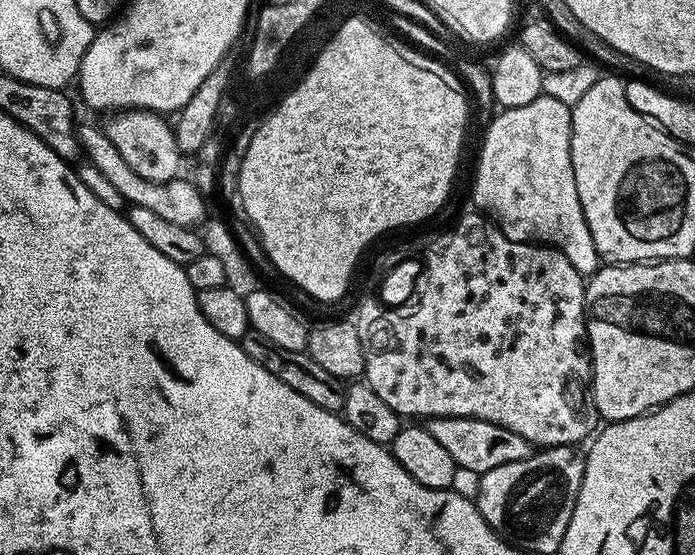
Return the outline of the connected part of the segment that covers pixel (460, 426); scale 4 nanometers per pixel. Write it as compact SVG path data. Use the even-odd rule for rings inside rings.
M433 416L427 421L426 427L428 433L448 451L450 458L454 458L457 468L474 470L481 474L498 470L498 466L506 466L510 462L522 462L530 458L534 451L534 445L522 438L522 434L514 434L514 430L506 430L506 426L498 426L482 418Z

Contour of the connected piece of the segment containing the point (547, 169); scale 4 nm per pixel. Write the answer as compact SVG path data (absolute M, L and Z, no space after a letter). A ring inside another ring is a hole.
M541 94L526 106L505 108L492 120L484 136L484 149L480 152L480 165L476 168L476 181L472 184L472 200L481 213L487 214L513 242L542 244L557 248L578 270L578 274L591 278L600 271L602 261L594 246L590 226L584 217L582 202L578 198L578 186L572 165L572 109Z

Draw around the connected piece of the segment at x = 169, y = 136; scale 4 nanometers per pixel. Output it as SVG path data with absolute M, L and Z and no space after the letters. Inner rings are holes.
M120 110L109 115L107 120L108 124L103 125L104 133L110 138L110 142L114 142L118 154L122 154L126 166L130 166L134 174L155 184L175 180L181 175L182 153L176 145L173 125L169 121L167 124L163 115L143 110Z

